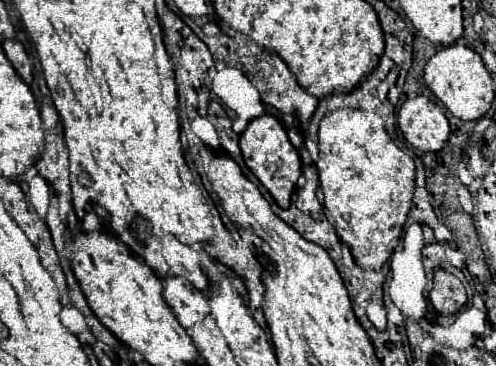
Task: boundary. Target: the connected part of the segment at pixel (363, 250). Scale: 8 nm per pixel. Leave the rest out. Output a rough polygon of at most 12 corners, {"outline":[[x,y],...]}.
{"outline":[[380,114],[320,122],[324,204],[362,266],[394,252],[412,158]]}

